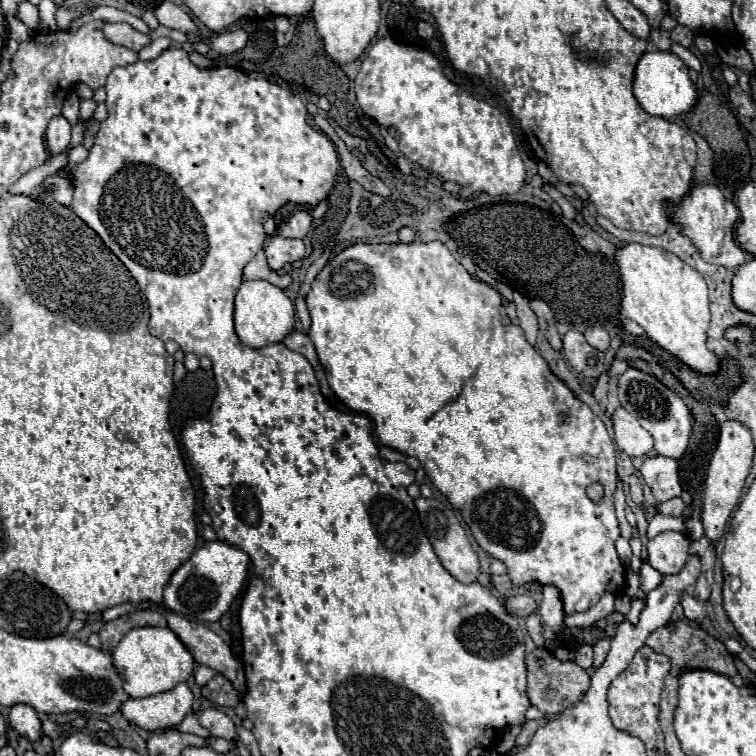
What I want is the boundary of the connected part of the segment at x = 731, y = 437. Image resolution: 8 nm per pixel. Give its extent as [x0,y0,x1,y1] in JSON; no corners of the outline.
[700,421,754,547]

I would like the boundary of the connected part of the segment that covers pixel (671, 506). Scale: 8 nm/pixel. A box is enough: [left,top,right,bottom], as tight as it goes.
[658,497,686,517]

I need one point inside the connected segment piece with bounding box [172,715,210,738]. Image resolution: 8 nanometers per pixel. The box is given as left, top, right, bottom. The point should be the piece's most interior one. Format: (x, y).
(190, 724)

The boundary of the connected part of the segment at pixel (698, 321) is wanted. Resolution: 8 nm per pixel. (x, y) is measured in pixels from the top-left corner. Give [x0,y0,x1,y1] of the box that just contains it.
[616,243,720,375]

